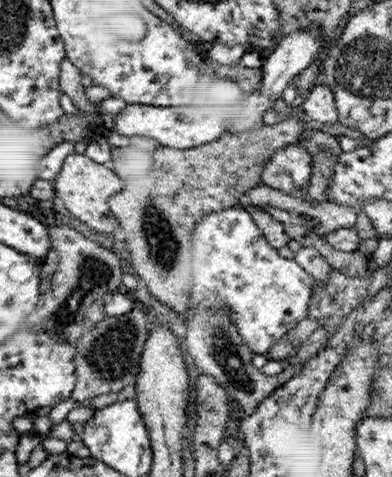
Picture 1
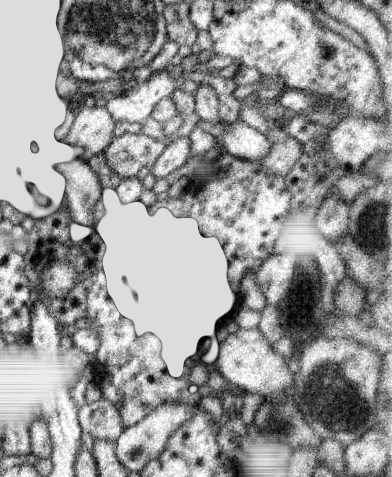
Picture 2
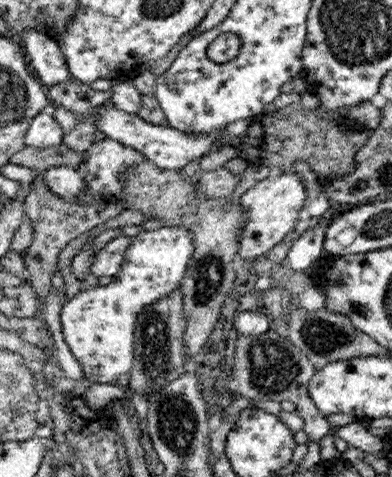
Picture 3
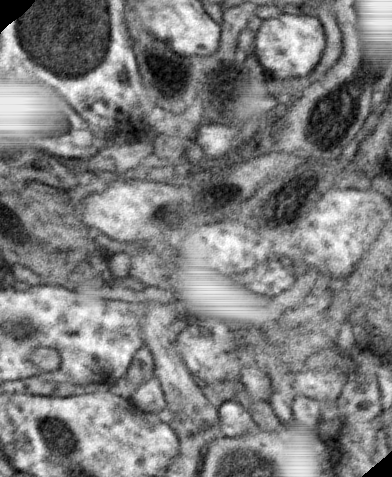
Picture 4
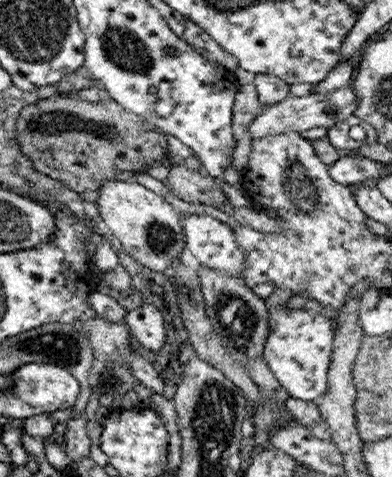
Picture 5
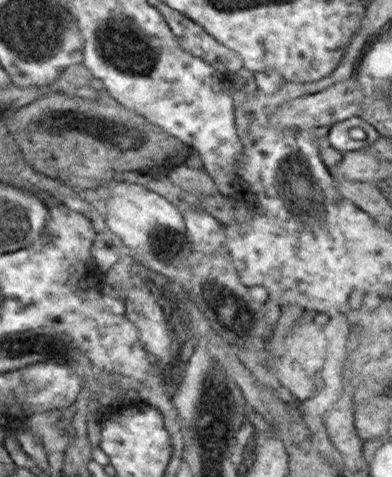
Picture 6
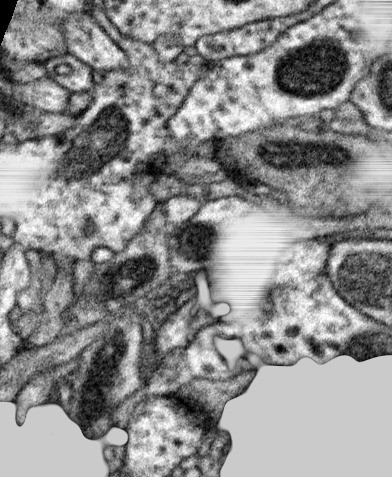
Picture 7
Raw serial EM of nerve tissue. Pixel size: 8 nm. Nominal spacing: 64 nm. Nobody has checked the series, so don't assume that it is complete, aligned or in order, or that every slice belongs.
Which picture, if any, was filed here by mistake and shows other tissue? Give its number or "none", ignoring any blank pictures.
2

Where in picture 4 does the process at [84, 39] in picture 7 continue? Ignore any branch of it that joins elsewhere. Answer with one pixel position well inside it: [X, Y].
[183, 393]

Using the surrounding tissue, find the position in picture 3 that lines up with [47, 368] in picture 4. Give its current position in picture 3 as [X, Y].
[215, 43]

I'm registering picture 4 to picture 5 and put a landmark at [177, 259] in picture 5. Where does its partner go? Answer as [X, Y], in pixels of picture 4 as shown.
[195, 211]

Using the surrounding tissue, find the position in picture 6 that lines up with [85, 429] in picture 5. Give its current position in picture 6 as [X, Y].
[85, 429]

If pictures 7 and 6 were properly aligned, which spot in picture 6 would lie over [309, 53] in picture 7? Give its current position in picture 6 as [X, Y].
[134, 32]

